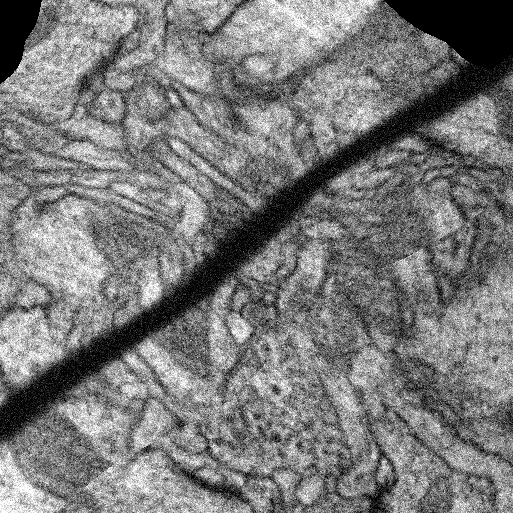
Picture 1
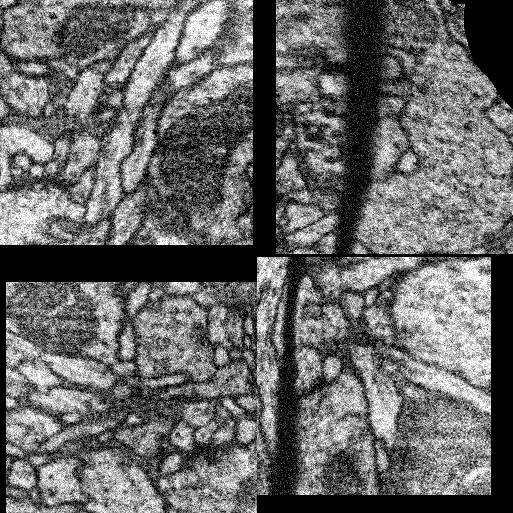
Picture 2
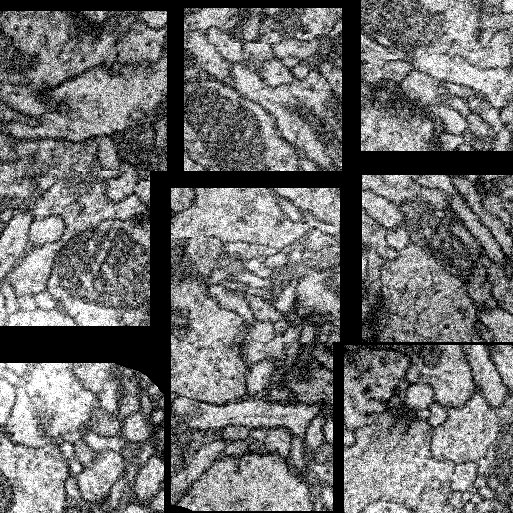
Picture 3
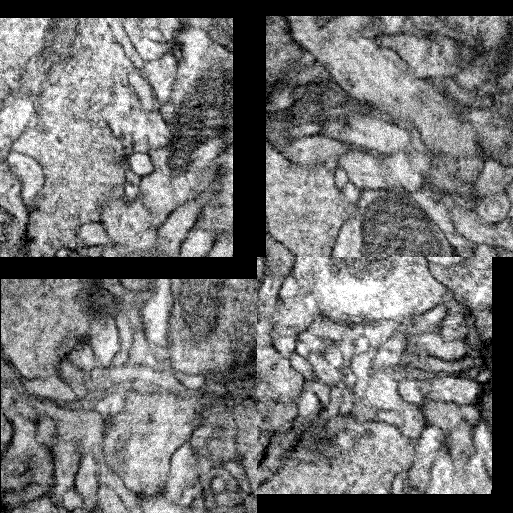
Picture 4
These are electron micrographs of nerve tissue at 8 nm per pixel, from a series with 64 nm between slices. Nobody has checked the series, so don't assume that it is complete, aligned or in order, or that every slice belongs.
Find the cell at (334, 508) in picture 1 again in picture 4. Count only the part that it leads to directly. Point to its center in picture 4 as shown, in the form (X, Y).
(83, 162)

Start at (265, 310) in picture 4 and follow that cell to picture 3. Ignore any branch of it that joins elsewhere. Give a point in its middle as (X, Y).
(206, 54)

